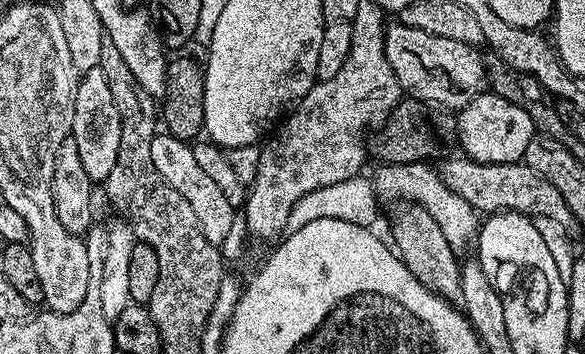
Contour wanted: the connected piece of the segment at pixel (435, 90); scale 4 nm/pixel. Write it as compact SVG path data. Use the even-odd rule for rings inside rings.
M390 24L386 27L388 64L392 64L392 72L403 91L419 102L429 102L432 106L441 106L451 112L461 110L477 94L487 89L487 63L478 53L475 47L460 44L460 40L444 40L444 36L432 36L432 32L420 32L420 28L408 28L401 24Z

